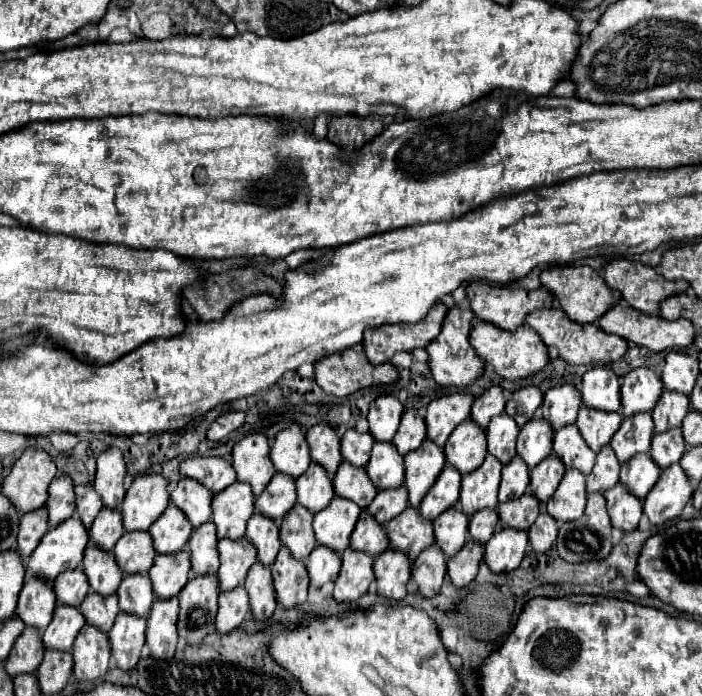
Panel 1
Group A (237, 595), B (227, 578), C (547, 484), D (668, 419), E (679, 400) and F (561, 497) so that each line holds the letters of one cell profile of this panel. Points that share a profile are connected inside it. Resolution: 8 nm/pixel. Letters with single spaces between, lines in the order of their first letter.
A
B
C
D E
F

